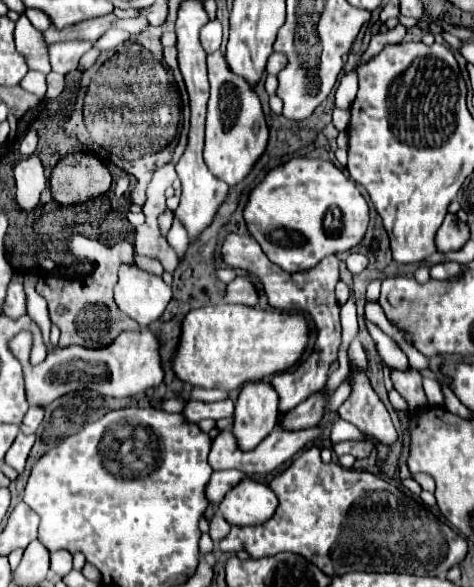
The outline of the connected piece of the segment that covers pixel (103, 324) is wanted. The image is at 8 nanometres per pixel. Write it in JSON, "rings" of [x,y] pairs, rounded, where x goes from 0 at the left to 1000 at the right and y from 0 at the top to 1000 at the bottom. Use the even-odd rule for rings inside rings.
{"rings":[[[241,457],[241,463],[198,460],[194,467],[186,467],[169,477],[143,477],[143,474],[127,474],[114,467],[89,470],[76,494],[101,514],[110,552],[118,552],[131,566],[127,589],[143,589],[143,586],[207,589],[207,586],[236,583],[262,562],[291,562],[295,559],[278,542],[257,535],[249,528],[249,521],[241,518],[236,491],[241,491],[245,477],[249,477],[245,457]]]}

